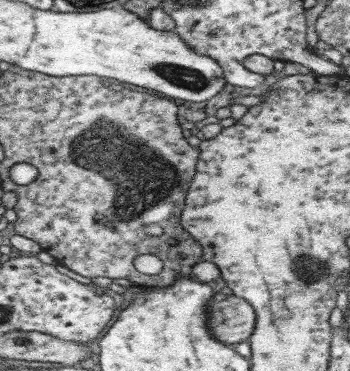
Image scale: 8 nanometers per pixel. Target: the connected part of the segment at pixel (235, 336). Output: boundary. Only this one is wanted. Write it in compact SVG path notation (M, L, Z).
M217 292L208 306L208 327L220 343L234 346L252 335L256 325L253 307L240 296Z

